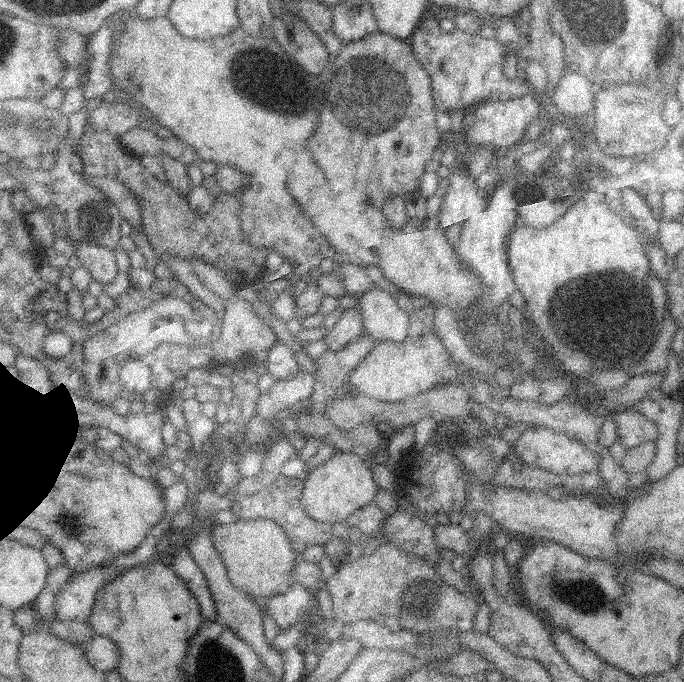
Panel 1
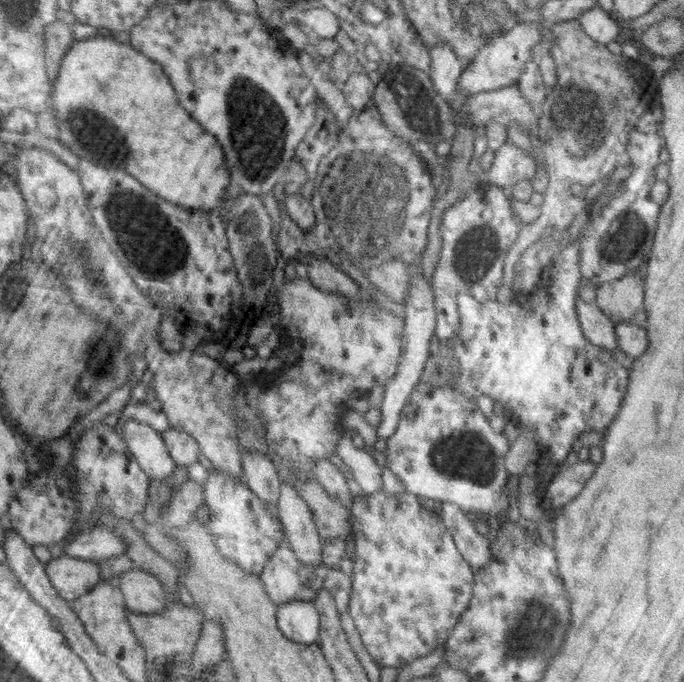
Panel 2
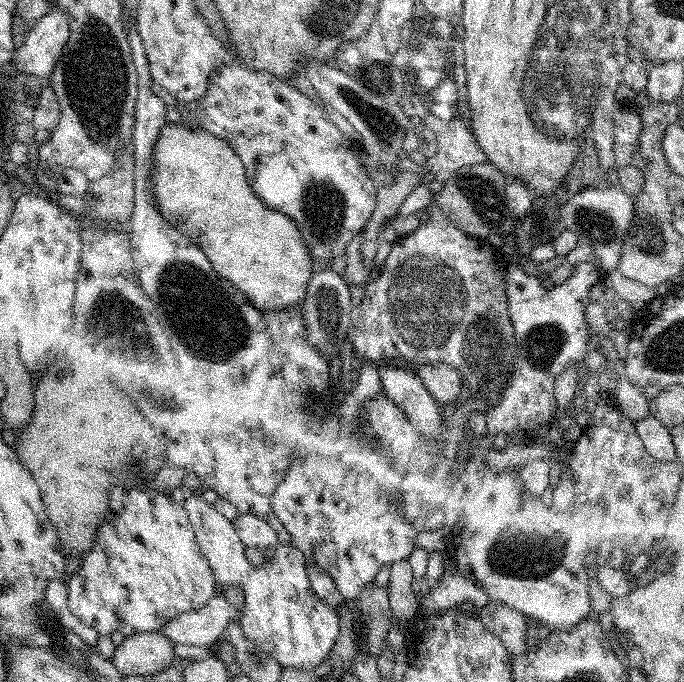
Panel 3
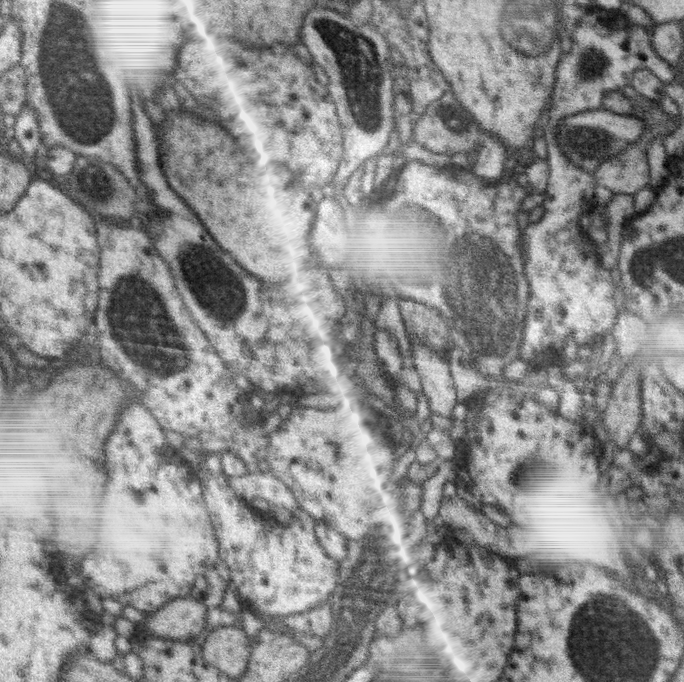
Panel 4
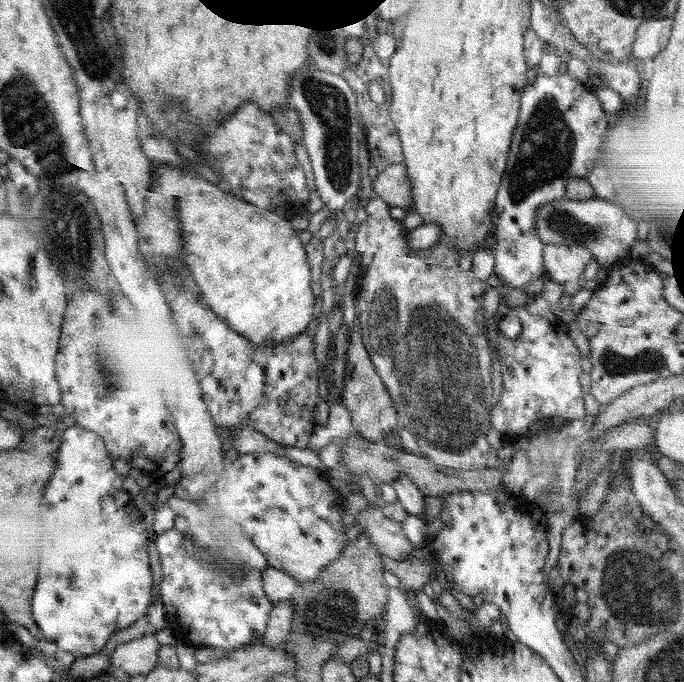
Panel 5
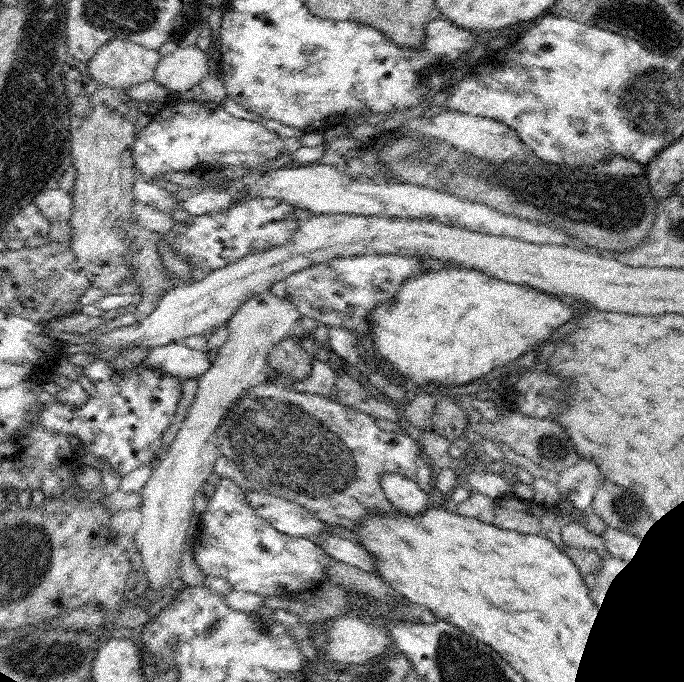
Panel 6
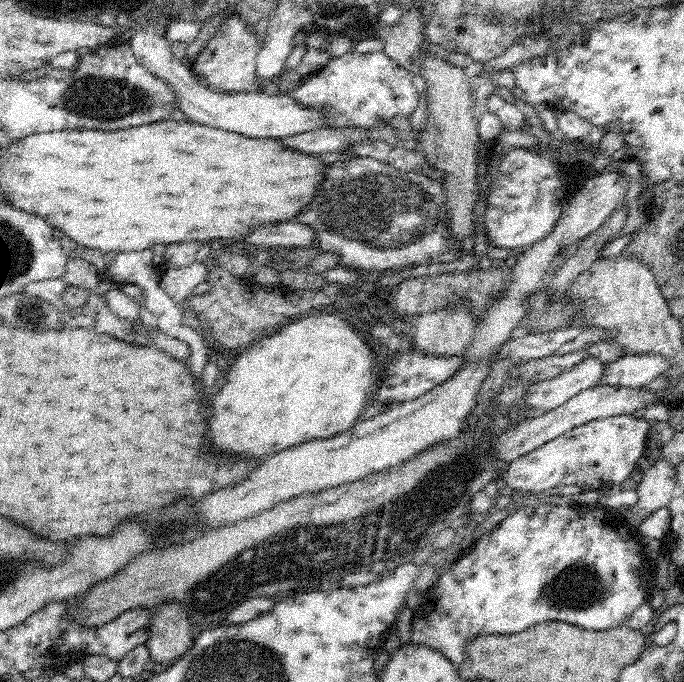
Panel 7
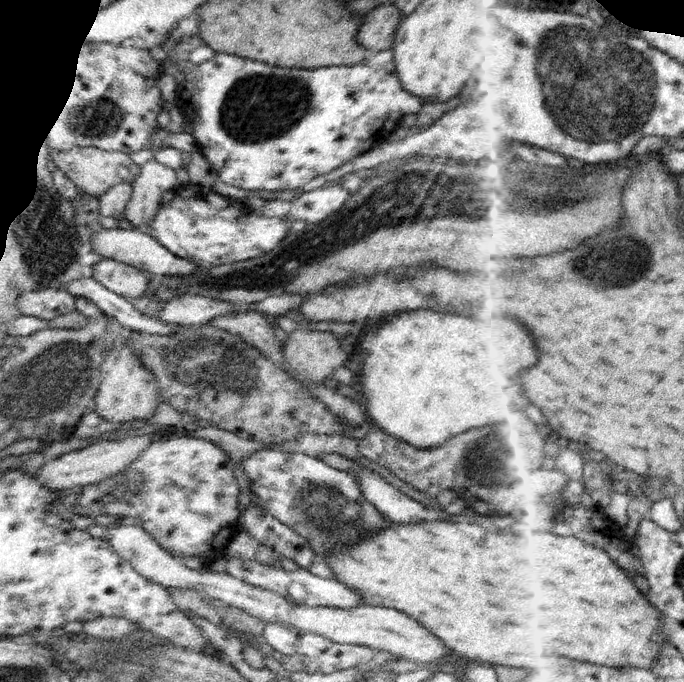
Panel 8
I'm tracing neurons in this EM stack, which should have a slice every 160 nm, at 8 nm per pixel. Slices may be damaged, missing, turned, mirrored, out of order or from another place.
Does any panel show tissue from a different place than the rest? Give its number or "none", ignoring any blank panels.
1

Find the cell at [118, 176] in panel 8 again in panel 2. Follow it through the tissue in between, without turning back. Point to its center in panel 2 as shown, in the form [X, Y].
[144, 593]

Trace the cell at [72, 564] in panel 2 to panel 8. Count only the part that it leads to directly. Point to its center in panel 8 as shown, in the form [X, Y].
[144, 201]

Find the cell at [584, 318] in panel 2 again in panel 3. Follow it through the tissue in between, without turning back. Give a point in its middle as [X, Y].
[657, 437]

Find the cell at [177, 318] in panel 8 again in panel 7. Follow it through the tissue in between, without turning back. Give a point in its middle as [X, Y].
[546, 395]

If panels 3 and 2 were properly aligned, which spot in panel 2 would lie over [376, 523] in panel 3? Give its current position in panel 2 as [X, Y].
[311, 425]

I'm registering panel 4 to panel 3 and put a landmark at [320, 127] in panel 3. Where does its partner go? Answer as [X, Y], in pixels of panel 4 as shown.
[296, 69]

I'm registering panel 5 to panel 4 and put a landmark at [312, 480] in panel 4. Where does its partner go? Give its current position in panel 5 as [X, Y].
[263, 517]

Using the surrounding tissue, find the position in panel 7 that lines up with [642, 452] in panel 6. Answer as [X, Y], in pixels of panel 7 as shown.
[47, 371]

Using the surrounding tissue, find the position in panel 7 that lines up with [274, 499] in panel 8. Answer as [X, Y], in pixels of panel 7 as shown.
[448, 206]

